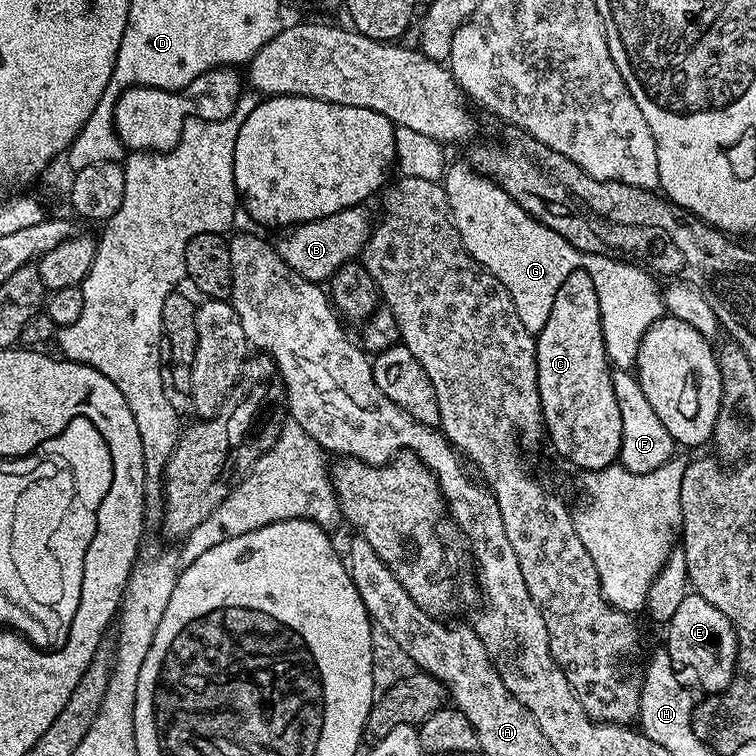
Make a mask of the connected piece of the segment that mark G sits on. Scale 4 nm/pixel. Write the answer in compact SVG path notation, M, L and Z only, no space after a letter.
M456 164L453 168L451 165L442 181L452 224L462 238L465 251L477 260L484 271L506 286L514 302L514 310L518 310L518 318L522 318L522 326L534 334L540 333L542 326L546 326L546 318L550 318L550 310L562 282L566 282L574 269L585 268L598 294L602 338L609 361L617 369L631 369L636 362L642 334L655 320L665 315L662 294L658 288L656 290L656 284L651 280L653 277L643 267L627 259L578 251L566 242L566 238L562 238L562 234L526 214L526 210L522 210L522 206L518 206L506 190L464 164Z

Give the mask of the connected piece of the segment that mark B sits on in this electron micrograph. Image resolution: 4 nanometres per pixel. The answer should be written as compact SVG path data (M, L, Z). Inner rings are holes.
M363 207L343 208L341 212L330 214L321 220L311 220L309 224L289 227L280 241L275 241L277 255L281 257L302 278L317 282L328 282L335 271L348 261L355 261L363 253L364 244L370 235L368 216Z

